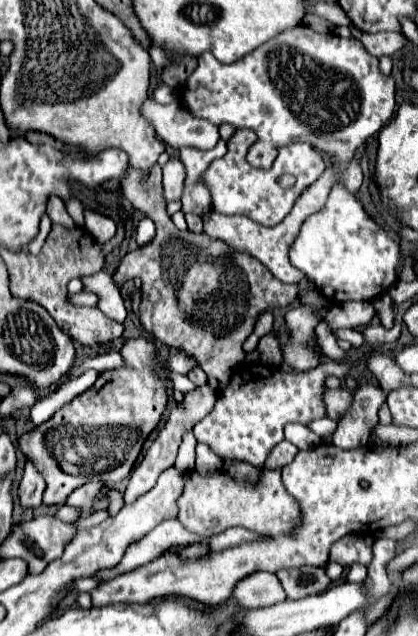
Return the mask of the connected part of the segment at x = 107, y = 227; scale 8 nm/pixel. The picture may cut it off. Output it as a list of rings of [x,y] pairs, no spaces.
[[[85,210],[85,228],[99,242],[107,242],[115,236],[115,222],[109,216],[103,216],[95,210]]]

